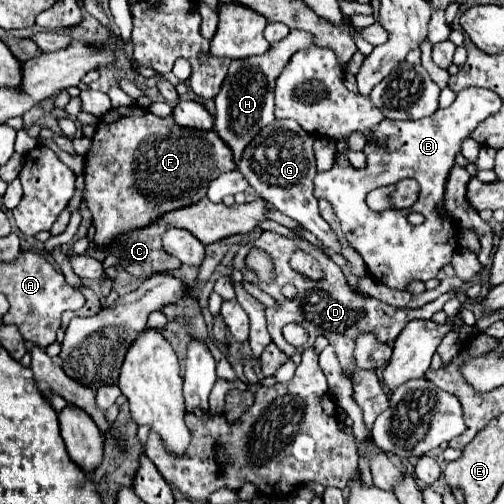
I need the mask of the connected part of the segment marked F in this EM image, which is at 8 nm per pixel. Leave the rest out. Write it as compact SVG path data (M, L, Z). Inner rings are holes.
M137 105L107 111L97 123L83 171L83 199L97 231L97 249L105 249L123 231L145 227L167 211L199 201L215 177L233 169L233 153L215 131L185 129L171 117L159 119Z

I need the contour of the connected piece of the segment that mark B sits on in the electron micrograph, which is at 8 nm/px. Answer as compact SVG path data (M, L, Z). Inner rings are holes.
M469 87L457 95L447 107L439 109L421 121L391 121L383 119L371 129L371 139L363 149L367 157L365 169L333 165L329 171L317 171L313 185L315 197L327 199L341 221L341 229L349 245L363 257L367 271L379 283L391 289L407 289L411 281L427 281L437 277L439 269L451 263L453 253L459 247L457 227L447 221L437 209L445 209L445 183L455 165L455 155L461 151L461 141L487 117L499 111L499 97L481 87ZM401 179L415 179L421 187L419 199L409 209L385 209L373 211L367 207L365 197L369 191L385 185L393 185ZM411 211L425 215L425 223L413 227L407 221Z

